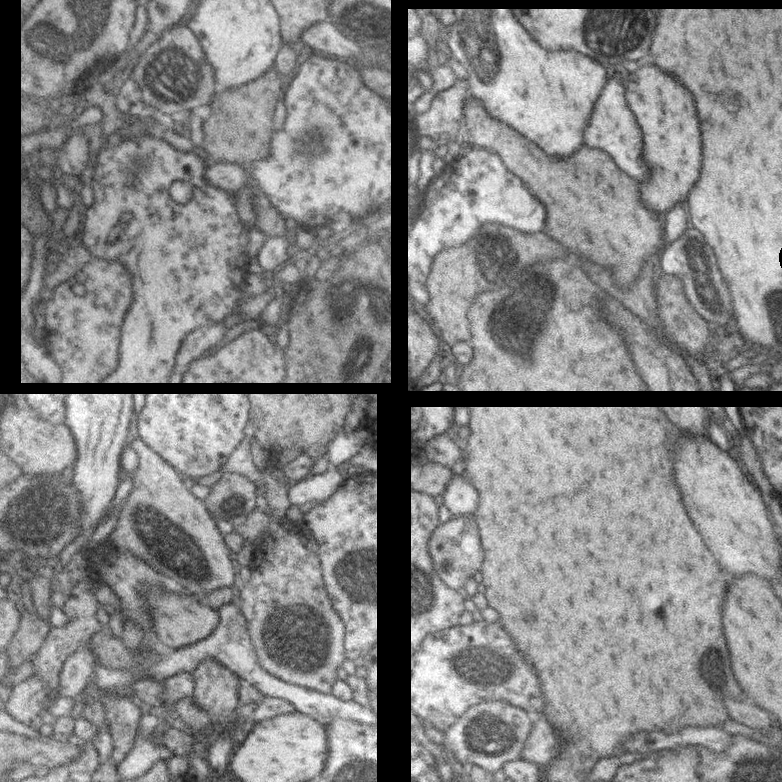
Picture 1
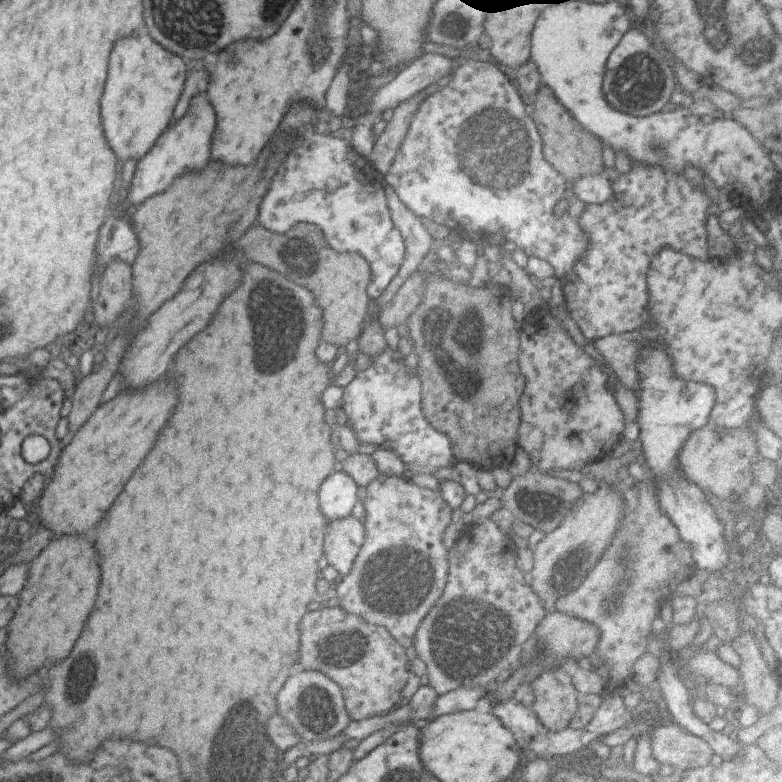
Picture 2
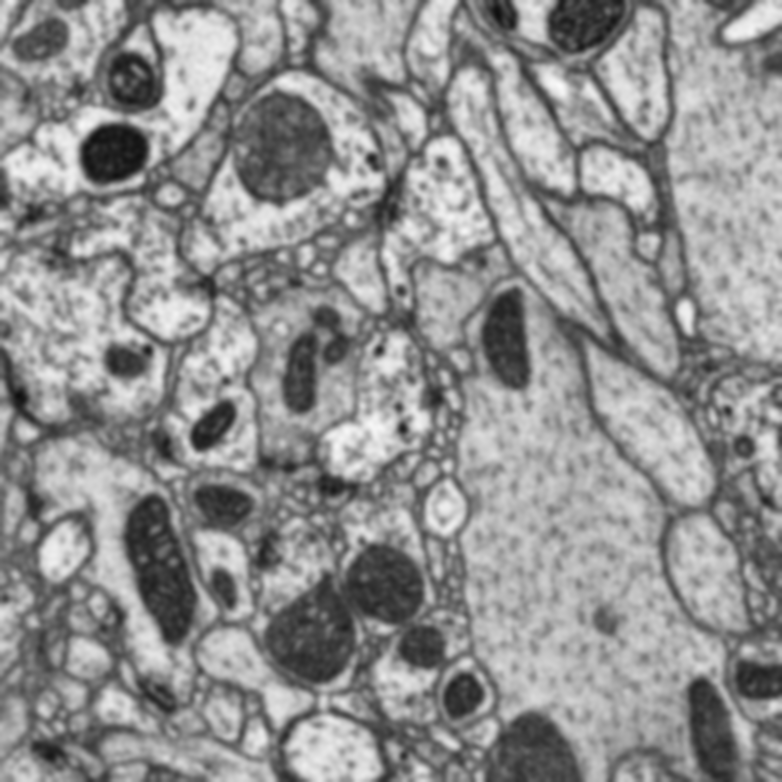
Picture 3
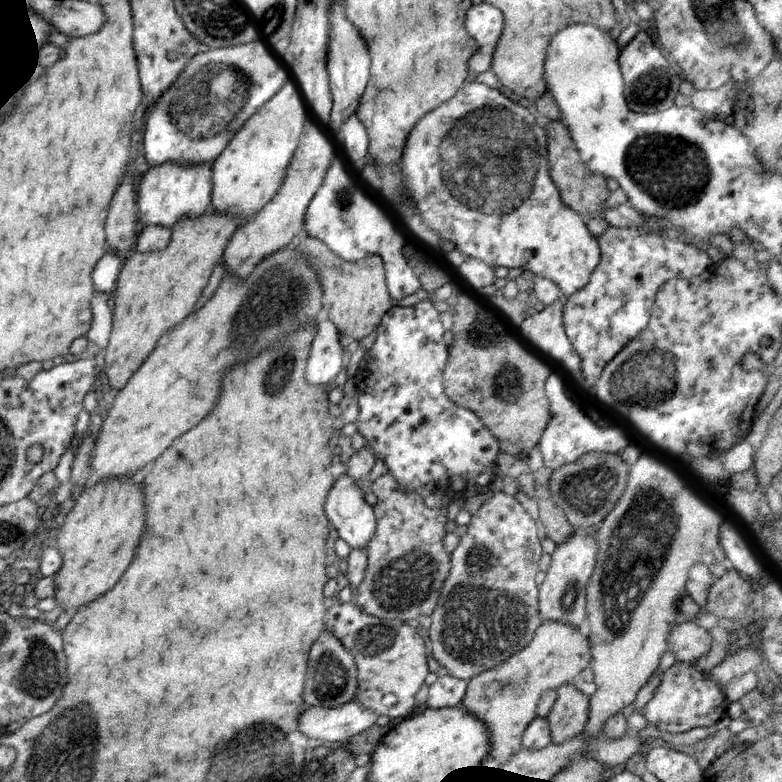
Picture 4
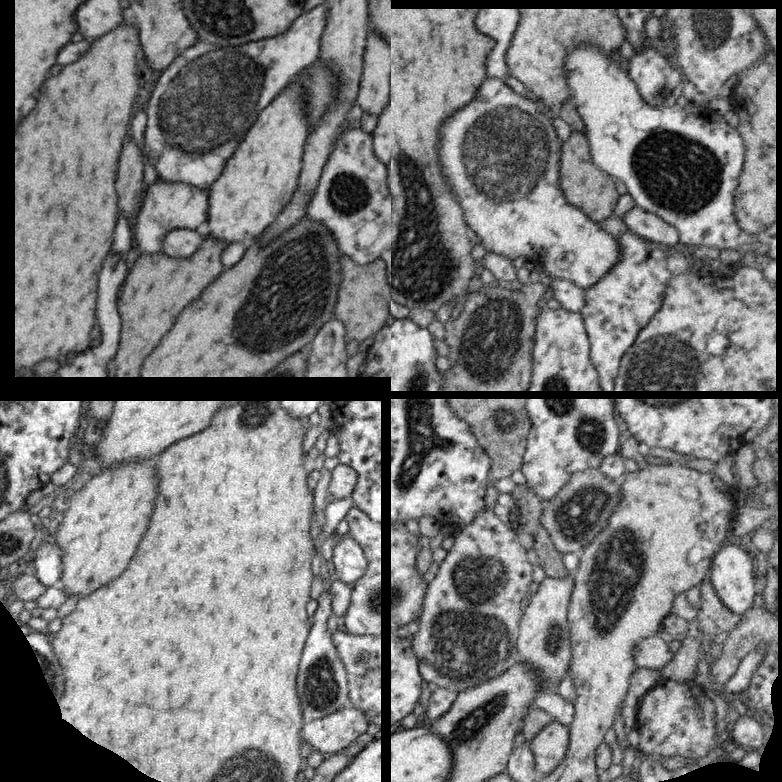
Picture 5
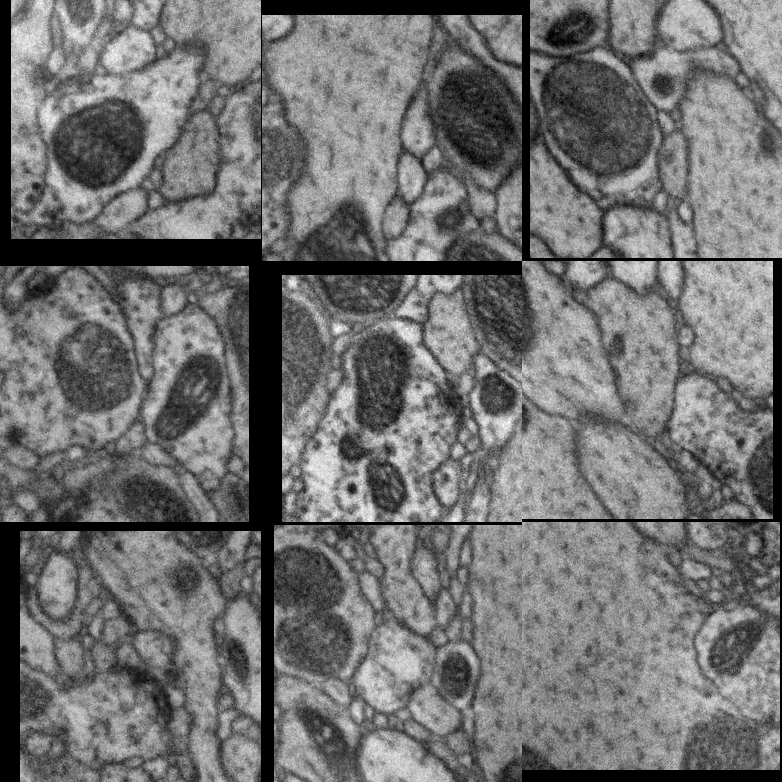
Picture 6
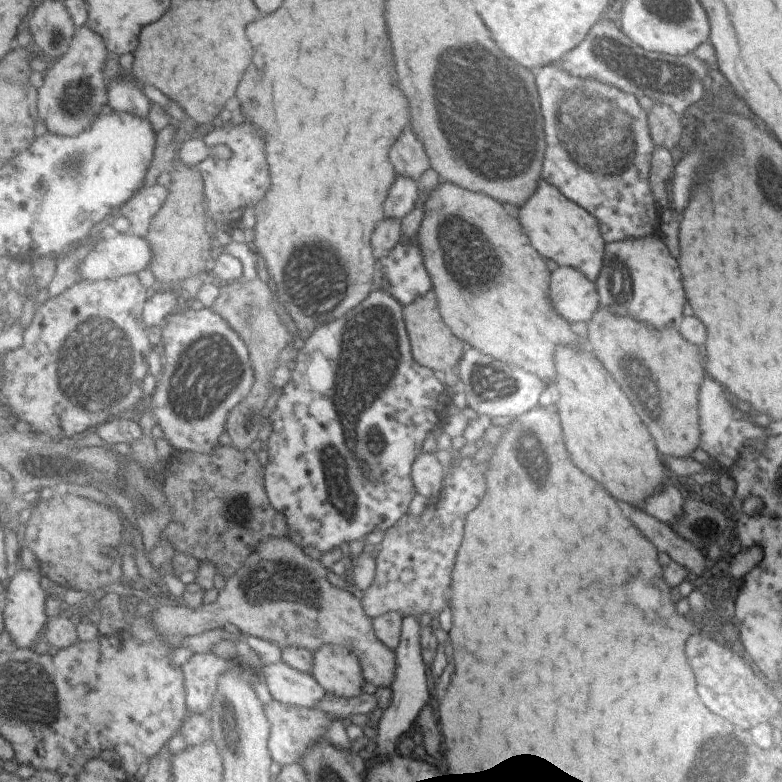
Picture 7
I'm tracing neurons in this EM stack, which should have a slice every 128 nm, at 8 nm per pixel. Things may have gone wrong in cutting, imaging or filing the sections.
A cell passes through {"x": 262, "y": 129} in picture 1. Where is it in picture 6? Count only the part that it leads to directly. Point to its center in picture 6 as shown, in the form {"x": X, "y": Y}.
{"x": 192, "y": 169}

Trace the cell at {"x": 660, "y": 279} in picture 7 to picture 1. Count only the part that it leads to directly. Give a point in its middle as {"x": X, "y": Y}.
{"x": 615, "y": 129}

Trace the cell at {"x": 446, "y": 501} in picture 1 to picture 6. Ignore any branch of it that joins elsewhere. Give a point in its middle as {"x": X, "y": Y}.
{"x": 425, "y": 563}

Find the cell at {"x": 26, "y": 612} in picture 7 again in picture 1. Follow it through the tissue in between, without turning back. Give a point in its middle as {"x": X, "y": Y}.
{"x": 189, "y": 262}

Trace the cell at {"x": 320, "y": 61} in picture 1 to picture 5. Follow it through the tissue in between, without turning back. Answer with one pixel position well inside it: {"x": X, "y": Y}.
{"x": 498, "y": 154}

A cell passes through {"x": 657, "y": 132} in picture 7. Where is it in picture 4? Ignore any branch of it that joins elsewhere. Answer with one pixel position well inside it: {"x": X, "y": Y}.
{"x": 120, "y": 227}

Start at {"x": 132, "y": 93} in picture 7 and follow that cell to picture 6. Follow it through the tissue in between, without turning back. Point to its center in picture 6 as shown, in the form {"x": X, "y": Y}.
{"x": 133, "y": 49}

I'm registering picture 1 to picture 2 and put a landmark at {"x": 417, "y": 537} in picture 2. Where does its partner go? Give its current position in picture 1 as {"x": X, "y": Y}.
{"x": 349, "y": 540}

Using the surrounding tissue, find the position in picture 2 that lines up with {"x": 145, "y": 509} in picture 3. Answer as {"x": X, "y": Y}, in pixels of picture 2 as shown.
{"x": 636, "y": 509}

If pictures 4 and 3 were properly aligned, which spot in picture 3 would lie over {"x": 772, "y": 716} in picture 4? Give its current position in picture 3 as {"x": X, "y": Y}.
{"x": 20, "y": 726}

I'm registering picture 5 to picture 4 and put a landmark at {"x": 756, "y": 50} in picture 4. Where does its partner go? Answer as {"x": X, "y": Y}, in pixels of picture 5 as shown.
{"x": 753, "y": 55}

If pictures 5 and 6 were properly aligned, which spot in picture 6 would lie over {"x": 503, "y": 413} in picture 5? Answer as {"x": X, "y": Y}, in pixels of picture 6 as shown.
{"x": 294, "y": 419}

